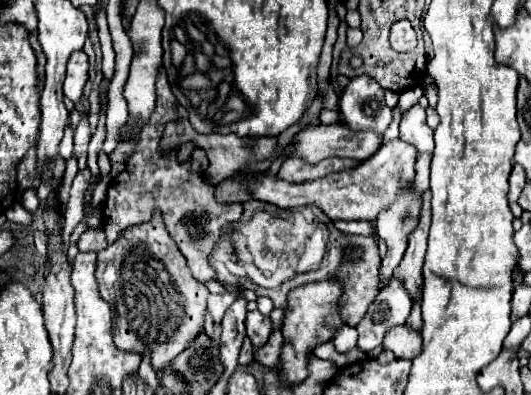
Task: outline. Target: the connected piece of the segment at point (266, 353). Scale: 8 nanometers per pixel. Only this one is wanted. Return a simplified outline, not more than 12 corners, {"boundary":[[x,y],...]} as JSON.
{"boundary":[[275,328],[257,360],[269,370],[281,368],[281,348],[285,340]]}

